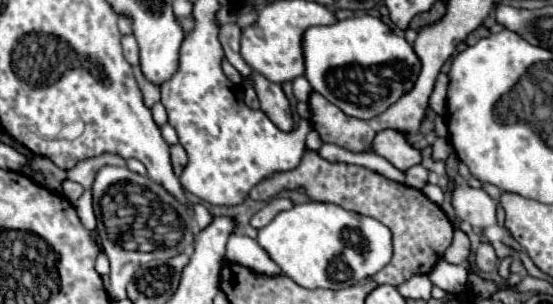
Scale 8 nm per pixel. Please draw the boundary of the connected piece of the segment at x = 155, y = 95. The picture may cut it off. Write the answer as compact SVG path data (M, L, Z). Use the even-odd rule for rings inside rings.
M138 66L134 68L134 76L136 76L136 80L138 80L138 86L140 86L140 90L142 90L144 104L146 104L148 108L152 108L152 106L154 106L154 104L160 100L160 88L158 88L156 84L148 82L148 80L144 78L144 74L140 72L140 68L138 68Z

